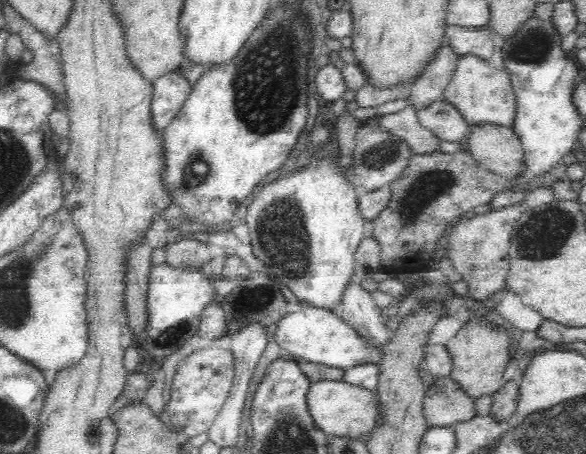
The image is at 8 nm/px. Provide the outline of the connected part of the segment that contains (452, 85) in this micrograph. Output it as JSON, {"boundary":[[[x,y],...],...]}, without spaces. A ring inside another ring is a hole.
{"boundary":[[[471,54],[458,56],[453,77],[441,99],[453,105],[469,125],[494,124],[511,127],[514,123],[517,105],[507,69],[492,69],[487,61]]]}

